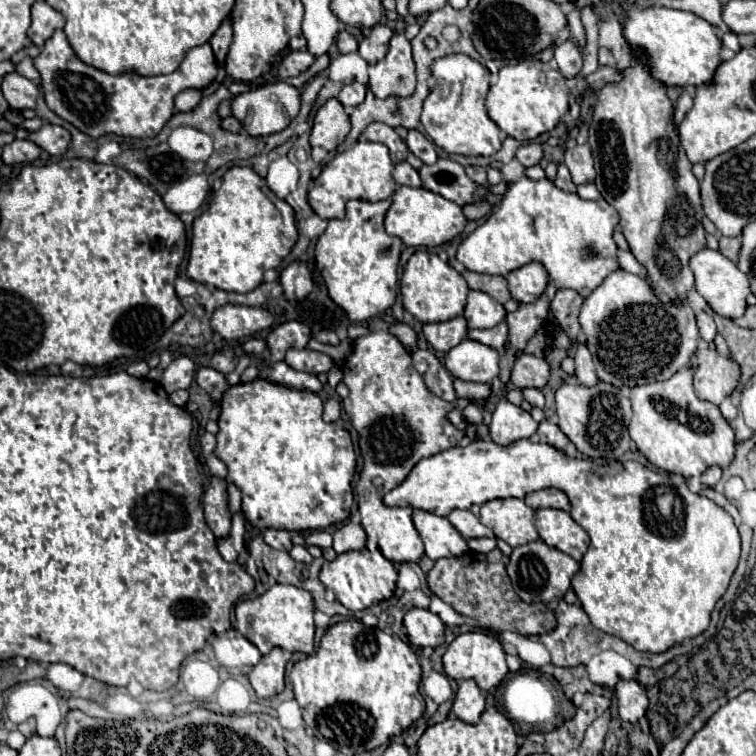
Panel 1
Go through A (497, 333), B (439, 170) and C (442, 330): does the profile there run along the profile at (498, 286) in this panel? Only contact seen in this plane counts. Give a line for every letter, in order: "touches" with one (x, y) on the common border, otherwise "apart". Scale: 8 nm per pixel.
A: apart
B: apart
C: apart

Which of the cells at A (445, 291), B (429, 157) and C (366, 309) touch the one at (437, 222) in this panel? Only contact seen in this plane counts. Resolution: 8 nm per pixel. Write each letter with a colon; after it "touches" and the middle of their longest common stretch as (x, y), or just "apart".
A: touches (427, 248)
B: apart
C: touches (385, 229)

